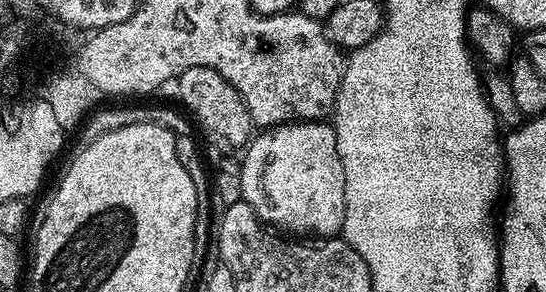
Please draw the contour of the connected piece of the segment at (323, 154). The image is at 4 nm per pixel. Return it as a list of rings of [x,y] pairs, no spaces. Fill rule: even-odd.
[[[303,120],[282,124],[259,132],[247,144],[241,160],[243,202],[252,205],[258,218],[289,234],[314,239],[335,238],[344,223],[344,167],[340,162],[338,138],[334,126],[321,120]]]

